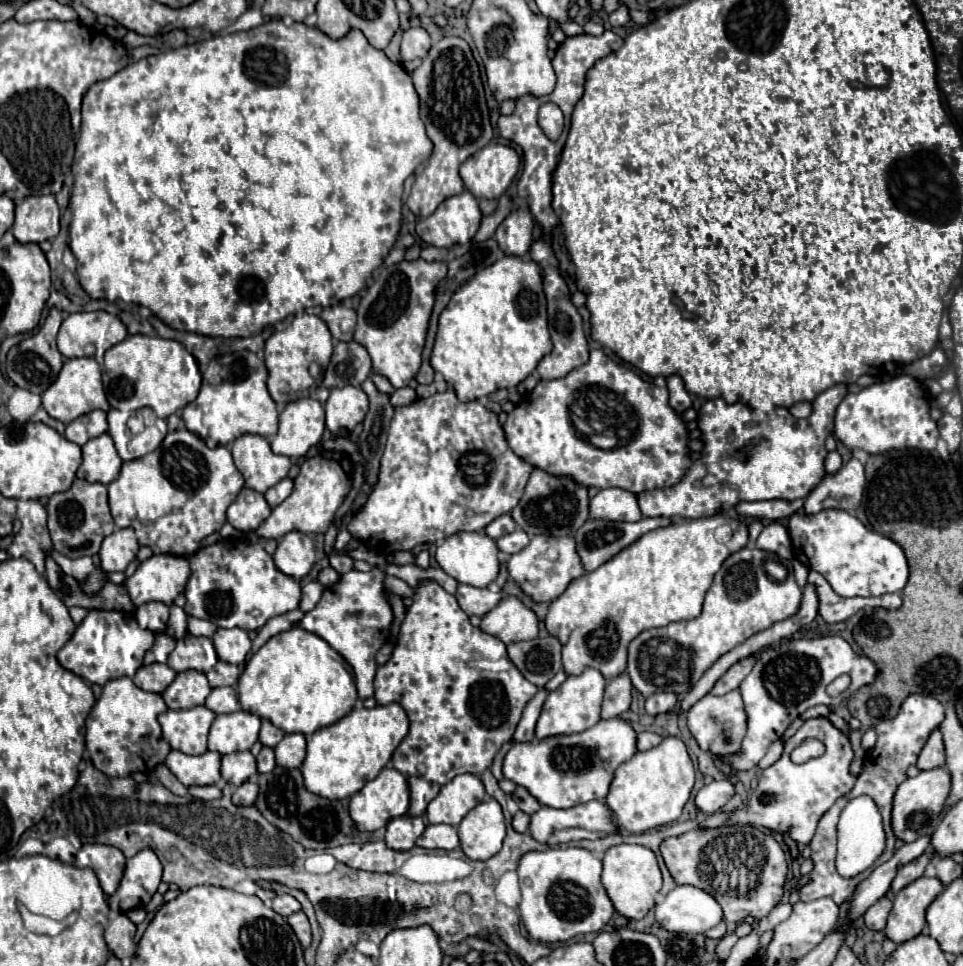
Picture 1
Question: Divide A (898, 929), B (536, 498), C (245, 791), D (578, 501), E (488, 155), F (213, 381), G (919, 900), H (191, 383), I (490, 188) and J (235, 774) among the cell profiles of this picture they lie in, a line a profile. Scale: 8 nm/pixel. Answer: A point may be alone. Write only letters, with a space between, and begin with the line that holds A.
A G
B D
C
E I
F
H
J

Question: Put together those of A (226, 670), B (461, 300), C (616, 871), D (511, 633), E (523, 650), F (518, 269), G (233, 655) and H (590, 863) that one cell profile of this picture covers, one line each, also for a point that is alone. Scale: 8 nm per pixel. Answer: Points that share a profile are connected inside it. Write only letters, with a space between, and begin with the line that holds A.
A
B F
C
D
E
G
H

